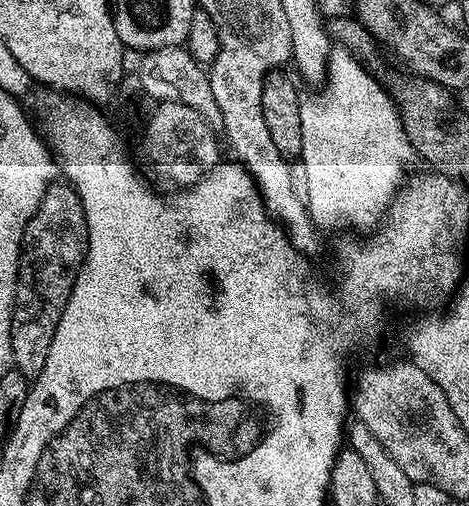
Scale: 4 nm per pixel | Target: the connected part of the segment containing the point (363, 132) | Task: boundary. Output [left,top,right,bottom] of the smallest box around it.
[300,47,412,229]

